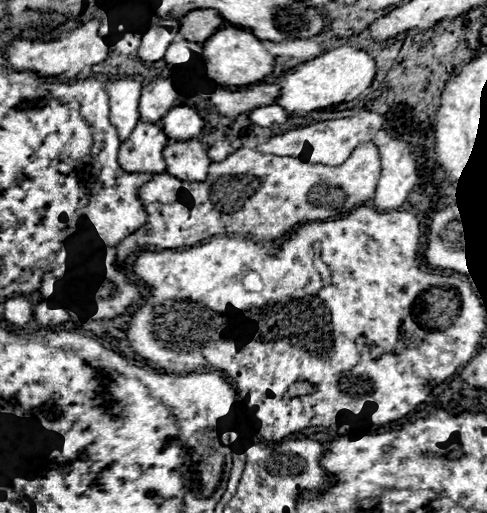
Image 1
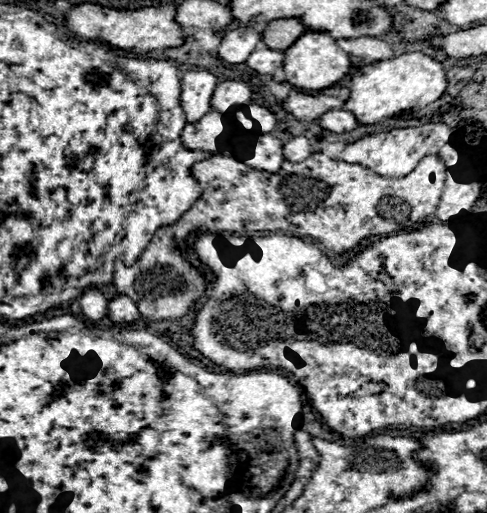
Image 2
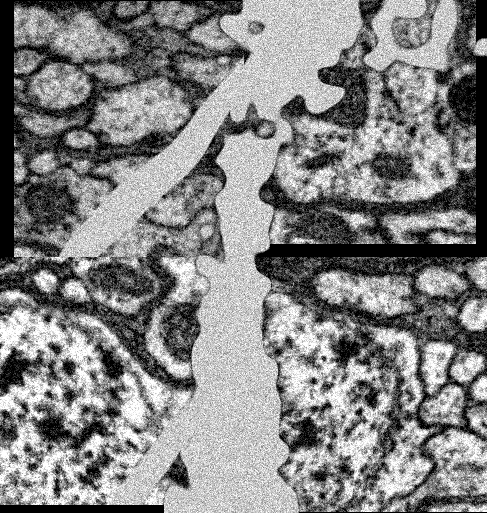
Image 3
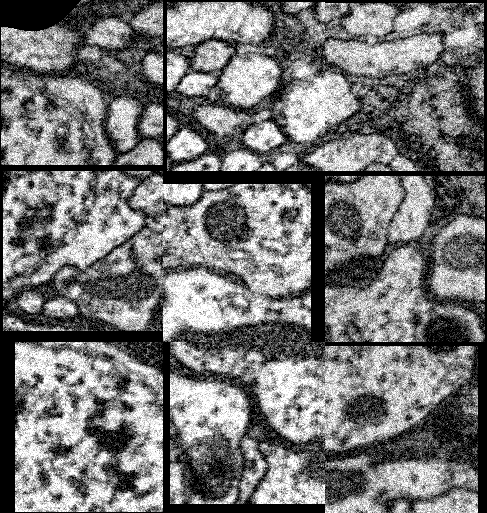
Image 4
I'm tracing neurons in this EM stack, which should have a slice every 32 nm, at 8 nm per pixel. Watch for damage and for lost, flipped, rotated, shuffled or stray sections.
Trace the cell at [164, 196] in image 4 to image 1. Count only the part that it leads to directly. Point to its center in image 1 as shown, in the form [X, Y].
[189, 161]

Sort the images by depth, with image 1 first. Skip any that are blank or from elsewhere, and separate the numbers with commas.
1, 2, 3, 4

